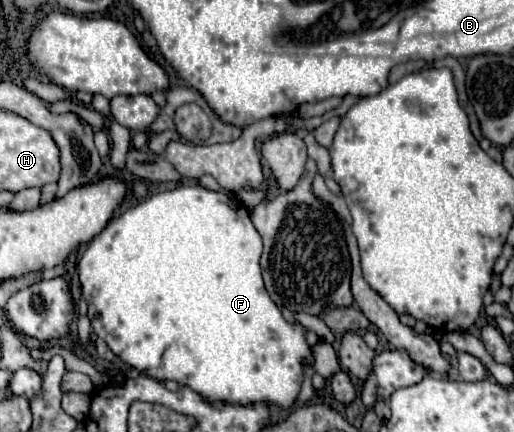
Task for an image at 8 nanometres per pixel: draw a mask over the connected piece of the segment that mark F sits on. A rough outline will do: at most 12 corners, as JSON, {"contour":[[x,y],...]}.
{"contour":[[182,183],[78,261],[118,359],[288,407],[312,351],[234,197]]}

